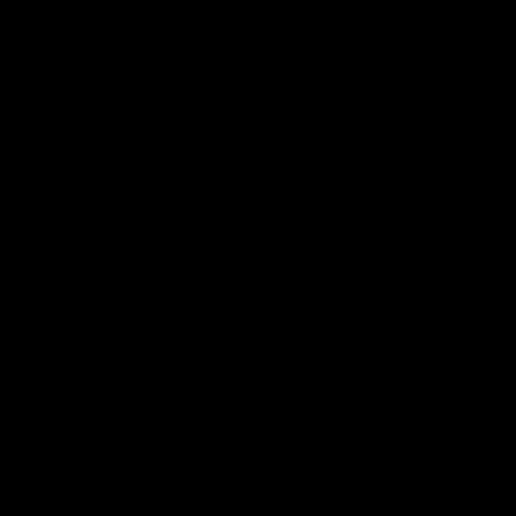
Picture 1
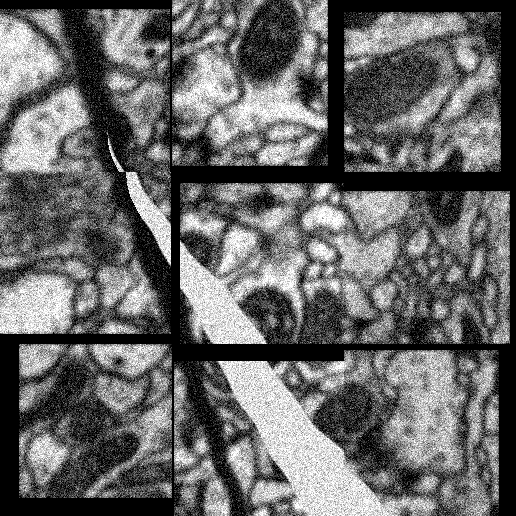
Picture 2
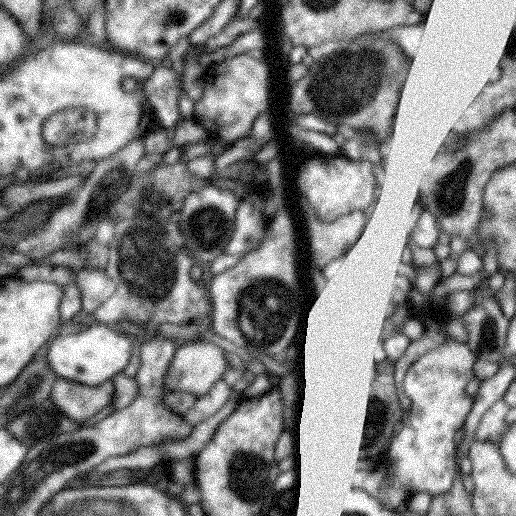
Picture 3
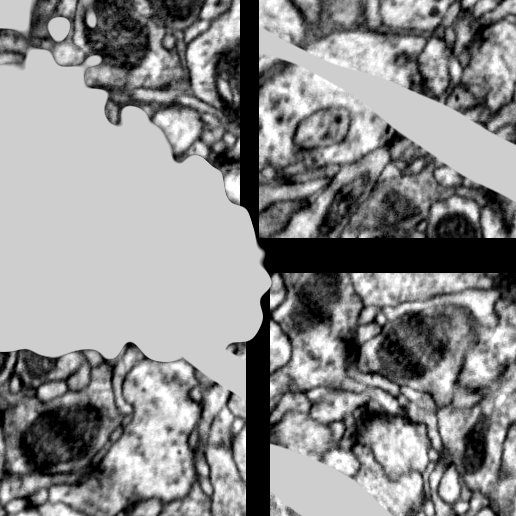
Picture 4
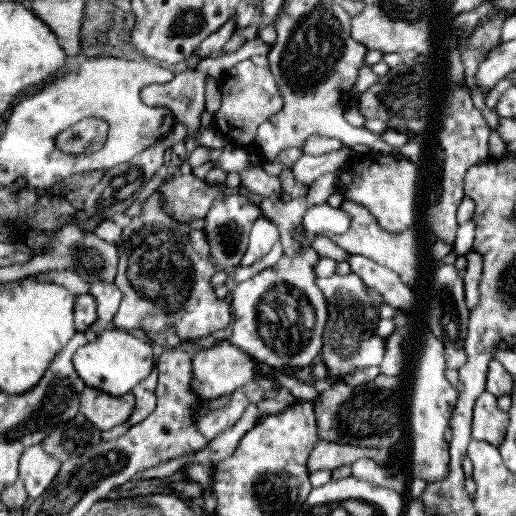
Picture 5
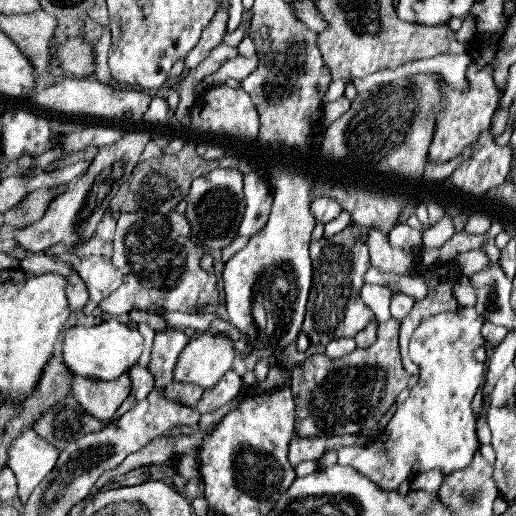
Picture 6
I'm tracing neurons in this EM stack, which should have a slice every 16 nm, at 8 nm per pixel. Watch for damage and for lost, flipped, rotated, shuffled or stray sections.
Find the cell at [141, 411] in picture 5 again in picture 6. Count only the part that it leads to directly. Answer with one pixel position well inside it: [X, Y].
[143, 382]

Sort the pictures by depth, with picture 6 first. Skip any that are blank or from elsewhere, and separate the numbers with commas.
6, 4, 3, 2, 5

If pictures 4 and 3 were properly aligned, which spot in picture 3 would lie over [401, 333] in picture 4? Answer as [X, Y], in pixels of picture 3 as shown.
[329, 72]

